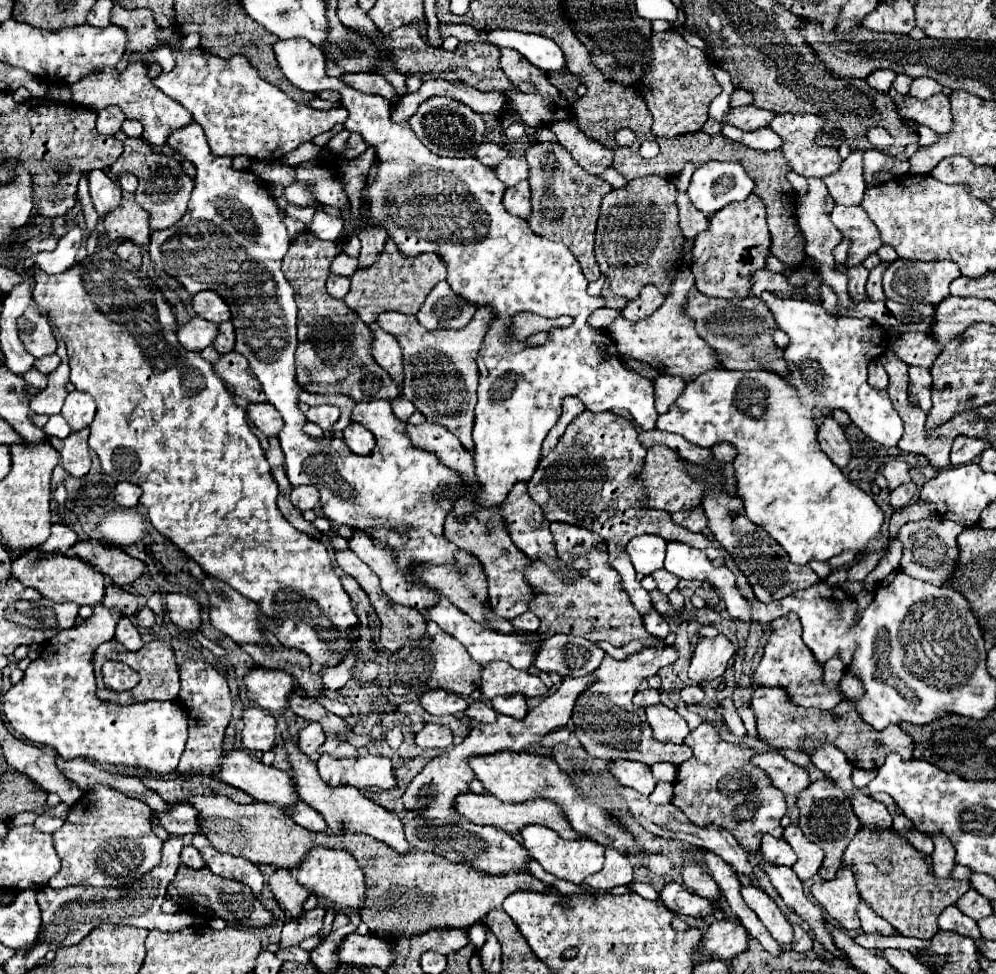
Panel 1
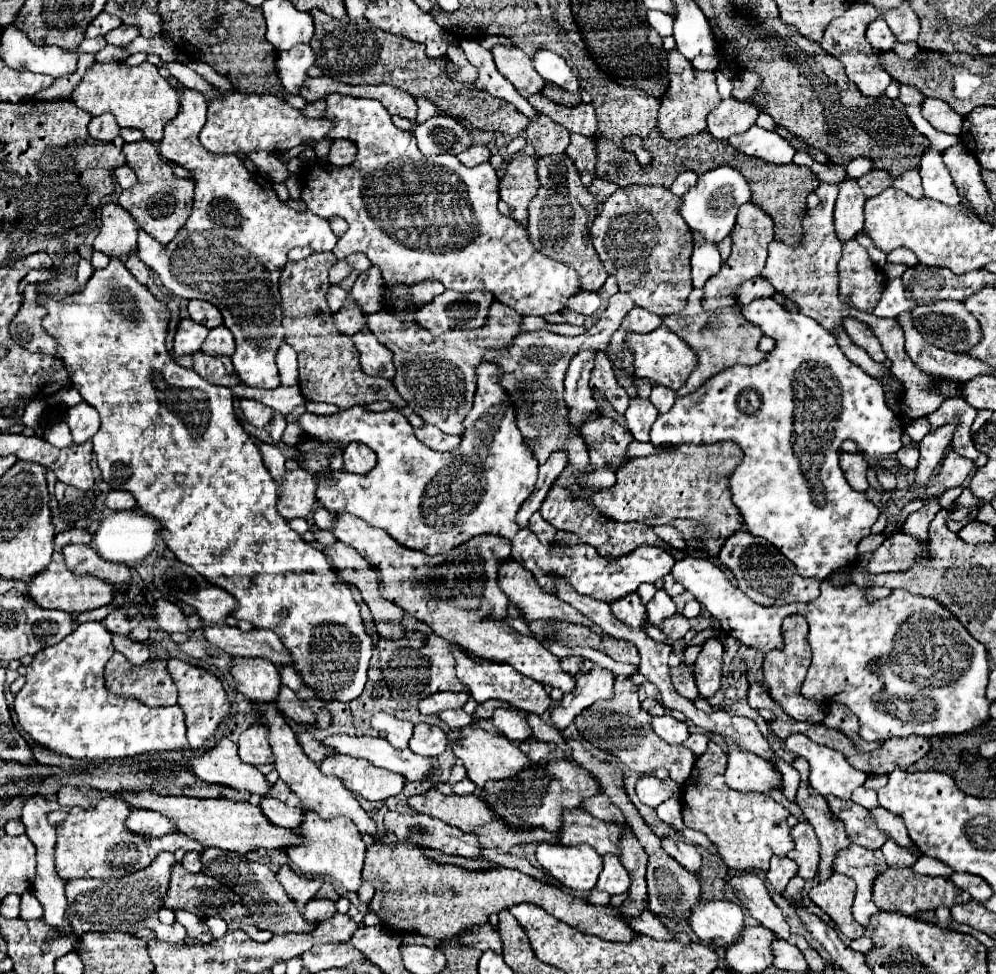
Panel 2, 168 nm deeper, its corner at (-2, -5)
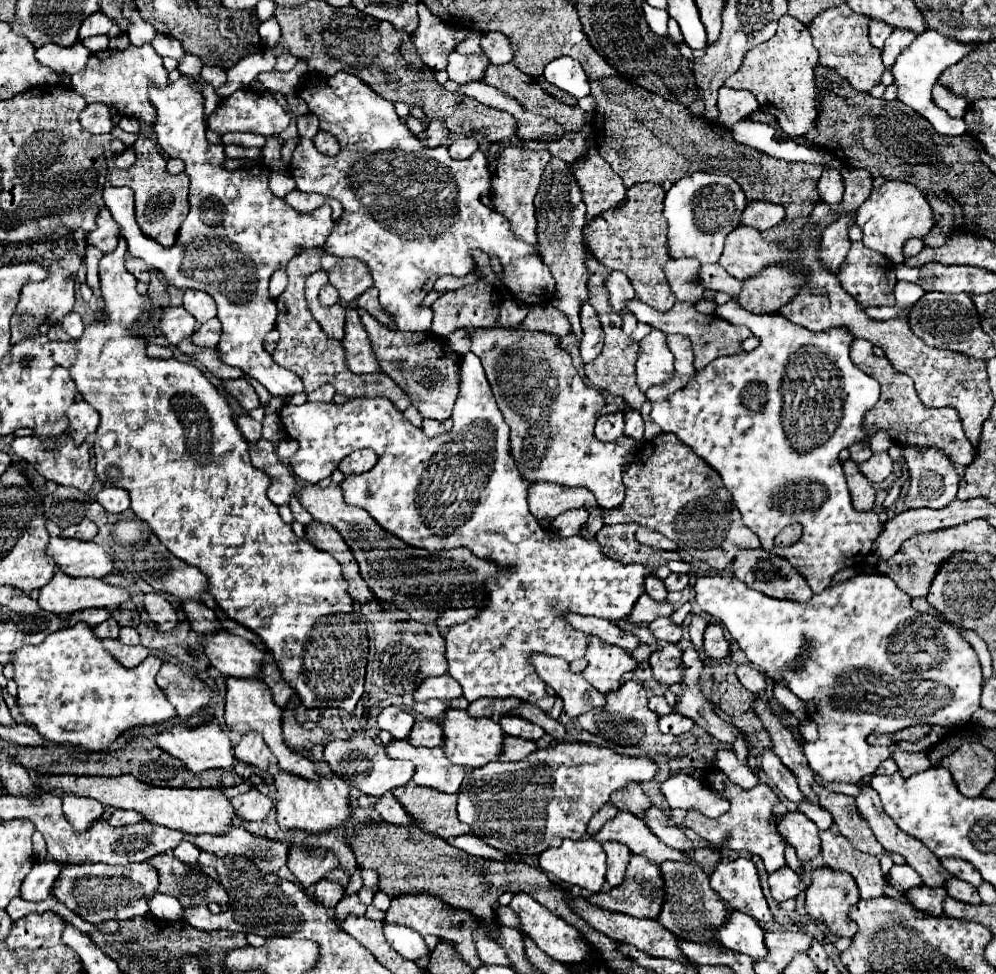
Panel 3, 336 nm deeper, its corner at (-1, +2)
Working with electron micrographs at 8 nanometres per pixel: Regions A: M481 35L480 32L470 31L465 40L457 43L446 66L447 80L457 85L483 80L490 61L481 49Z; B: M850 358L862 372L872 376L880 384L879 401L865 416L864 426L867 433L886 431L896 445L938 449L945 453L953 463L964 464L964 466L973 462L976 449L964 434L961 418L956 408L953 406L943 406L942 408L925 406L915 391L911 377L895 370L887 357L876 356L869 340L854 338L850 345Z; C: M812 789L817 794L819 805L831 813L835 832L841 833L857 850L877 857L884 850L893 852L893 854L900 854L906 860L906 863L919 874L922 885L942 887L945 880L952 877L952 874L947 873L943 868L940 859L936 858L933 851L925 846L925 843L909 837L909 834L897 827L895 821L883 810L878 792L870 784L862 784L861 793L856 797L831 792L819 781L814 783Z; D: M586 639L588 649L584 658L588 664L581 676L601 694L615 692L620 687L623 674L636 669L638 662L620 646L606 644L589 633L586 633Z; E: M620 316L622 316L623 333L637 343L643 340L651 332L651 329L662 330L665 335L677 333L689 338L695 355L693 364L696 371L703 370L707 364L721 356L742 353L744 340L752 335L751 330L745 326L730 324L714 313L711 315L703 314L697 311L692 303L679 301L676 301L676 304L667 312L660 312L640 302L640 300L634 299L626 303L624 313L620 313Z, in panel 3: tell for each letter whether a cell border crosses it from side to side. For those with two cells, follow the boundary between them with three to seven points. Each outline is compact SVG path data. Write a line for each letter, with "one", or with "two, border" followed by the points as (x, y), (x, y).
A: two, border (455, 51), (463, 54), (481, 51)
B: one
C: two, border (855, 797), (854, 801), (857, 812), (868, 824), (873, 836), (884, 849)
D: one
E: two, border (624, 313), (630, 312), (638, 320), (644, 321), (652, 328)

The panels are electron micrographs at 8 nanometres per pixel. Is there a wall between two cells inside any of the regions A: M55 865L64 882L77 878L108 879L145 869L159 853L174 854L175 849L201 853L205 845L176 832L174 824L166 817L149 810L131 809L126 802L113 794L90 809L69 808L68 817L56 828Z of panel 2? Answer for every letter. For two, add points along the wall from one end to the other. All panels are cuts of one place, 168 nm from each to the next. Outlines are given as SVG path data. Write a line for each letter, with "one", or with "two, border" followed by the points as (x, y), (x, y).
A: two, border (131, 809), (124, 821), (130, 831), (147, 836), (175, 832)

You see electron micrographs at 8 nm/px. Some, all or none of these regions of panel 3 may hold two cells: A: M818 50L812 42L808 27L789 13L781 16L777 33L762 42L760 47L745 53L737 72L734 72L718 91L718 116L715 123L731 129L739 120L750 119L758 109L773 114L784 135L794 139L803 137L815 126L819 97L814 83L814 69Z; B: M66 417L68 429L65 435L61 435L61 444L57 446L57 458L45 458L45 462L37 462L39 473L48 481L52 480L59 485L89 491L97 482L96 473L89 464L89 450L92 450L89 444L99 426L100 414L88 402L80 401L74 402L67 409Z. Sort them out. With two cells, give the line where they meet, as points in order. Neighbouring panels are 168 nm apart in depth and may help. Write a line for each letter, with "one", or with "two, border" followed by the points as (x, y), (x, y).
A: two, border (724, 86), (748, 90), (754, 96), (760, 108)
B: two, border (66, 434), (78, 444), (82, 441), (90, 440)

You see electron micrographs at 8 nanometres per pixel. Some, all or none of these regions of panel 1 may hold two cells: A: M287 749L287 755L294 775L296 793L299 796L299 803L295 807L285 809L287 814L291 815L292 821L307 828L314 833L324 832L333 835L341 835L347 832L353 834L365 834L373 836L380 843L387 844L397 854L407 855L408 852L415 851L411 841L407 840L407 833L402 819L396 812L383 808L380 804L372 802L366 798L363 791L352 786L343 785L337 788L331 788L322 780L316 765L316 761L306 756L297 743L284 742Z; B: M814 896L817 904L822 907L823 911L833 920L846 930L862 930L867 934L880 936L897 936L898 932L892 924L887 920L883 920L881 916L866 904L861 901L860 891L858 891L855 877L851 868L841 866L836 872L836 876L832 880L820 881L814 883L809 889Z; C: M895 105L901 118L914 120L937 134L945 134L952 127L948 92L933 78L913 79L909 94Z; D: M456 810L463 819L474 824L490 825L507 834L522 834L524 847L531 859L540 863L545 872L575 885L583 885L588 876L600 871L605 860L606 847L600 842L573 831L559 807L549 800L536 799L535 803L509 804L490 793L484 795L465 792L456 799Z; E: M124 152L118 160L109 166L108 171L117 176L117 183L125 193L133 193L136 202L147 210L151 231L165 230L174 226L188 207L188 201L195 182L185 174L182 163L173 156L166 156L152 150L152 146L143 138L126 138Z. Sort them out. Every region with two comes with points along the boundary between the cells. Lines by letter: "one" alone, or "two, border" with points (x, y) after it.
A: two, border (299, 801), (301, 800), (313, 807), (321, 815), (330, 831)
B: two, border (861, 901), (856, 909), (861, 928)
C: two, border (945, 92), (936, 93), (923, 99), (908, 95)
D: two, border (518, 832), (528, 823), (535, 823), (545, 825), (565, 838), (577, 838), (580, 835)
E: two, border (118, 177), (122, 173), (131, 173), (135, 177), (137, 185), (132, 192)

